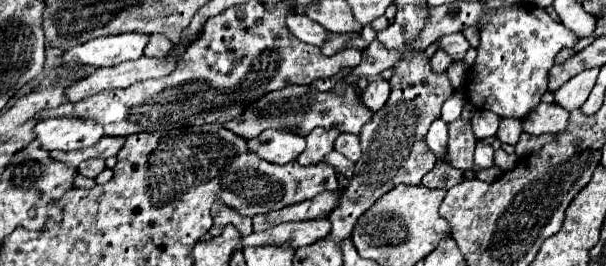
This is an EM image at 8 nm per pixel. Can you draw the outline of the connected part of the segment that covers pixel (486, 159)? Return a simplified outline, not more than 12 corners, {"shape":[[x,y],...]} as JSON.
{"shape":[[477,141],[475,165],[493,165],[493,147]]}

